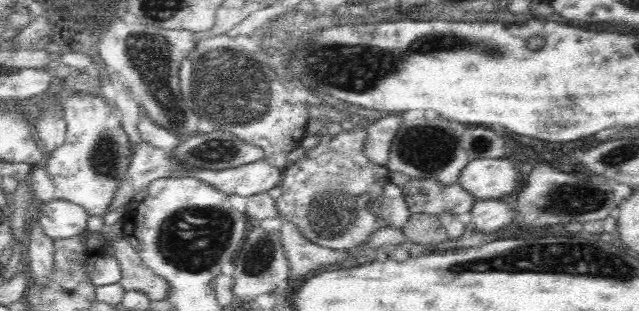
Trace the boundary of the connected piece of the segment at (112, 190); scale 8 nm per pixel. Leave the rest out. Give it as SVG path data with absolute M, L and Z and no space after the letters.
M69 93L69 96L63 101L63 113L67 125L65 142L61 146L58 146L56 149L54 149L53 152L49 153L46 156L43 164L45 170L50 174L52 180L54 180L54 185L56 186L56 200L64 200L73 203L74 205L83 207L89 217L106 217L106 215L108 215L108 213L110 213L111 211L110 205L112 205L112 201L114 201L114 195L116 195L118 187L122 185L122 181L125 181L127 179L126 173L128 173L128 167L130 167L131 157L133 154L128 134L126 134L126 131L124 130L124 128L122 128L121 118L112 102L106 103L105 101L103 101L103 99L100 98L94 98L83 94Z

